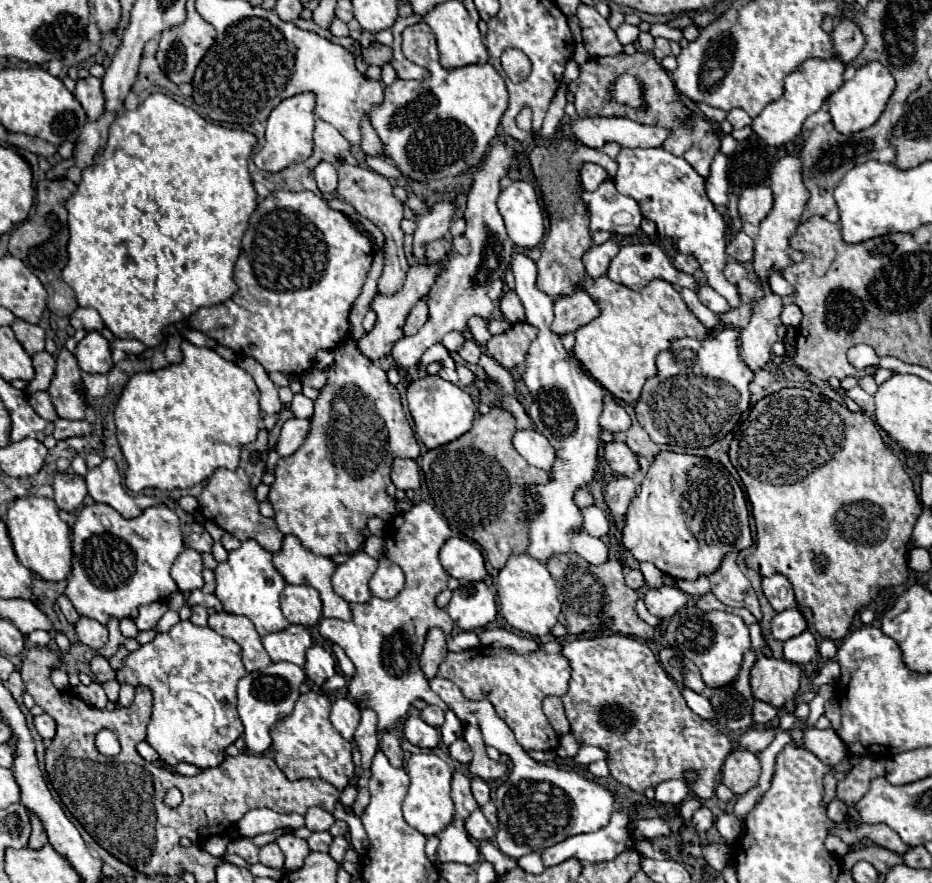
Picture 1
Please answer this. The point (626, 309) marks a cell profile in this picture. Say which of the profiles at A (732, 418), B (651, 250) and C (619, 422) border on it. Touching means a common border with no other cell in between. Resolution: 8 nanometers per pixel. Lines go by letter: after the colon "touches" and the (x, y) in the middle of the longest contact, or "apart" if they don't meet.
A: touches (663, 351)
B: touches (644, 286)
C: touches (614, 397)

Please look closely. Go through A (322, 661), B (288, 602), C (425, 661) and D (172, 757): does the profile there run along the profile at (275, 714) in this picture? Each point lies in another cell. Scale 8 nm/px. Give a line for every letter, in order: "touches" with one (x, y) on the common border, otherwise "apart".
A: touches (305, 674)
B: apart
C: apart
D: touches (237, 703)

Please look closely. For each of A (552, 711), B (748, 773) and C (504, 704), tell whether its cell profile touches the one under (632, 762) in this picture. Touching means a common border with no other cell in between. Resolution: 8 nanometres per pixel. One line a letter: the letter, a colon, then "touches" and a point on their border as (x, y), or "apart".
A: touches (566, 718)
B: touches (725, 757)
C: touches (570, 667)

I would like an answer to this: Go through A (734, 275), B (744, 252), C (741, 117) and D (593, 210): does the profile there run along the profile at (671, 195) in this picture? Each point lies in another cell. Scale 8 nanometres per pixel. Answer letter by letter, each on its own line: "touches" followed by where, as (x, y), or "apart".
A: touches (726, 276)
B: touches (725, 248)
C: apart
D: touches (630, 197)

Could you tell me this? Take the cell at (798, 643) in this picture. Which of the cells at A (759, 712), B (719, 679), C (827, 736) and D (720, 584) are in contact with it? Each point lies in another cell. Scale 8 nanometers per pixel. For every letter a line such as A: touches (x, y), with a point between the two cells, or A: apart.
A: apart
B: apart
C: apart
D: apart

